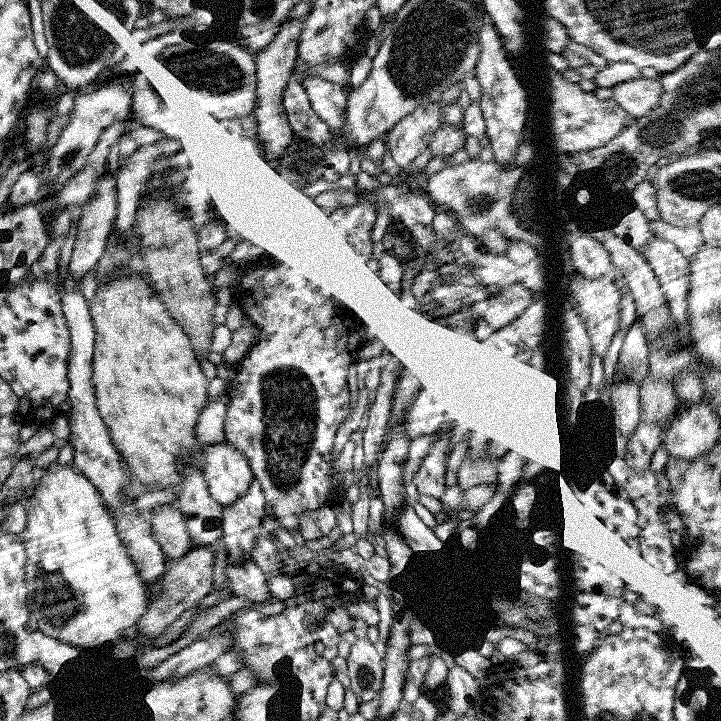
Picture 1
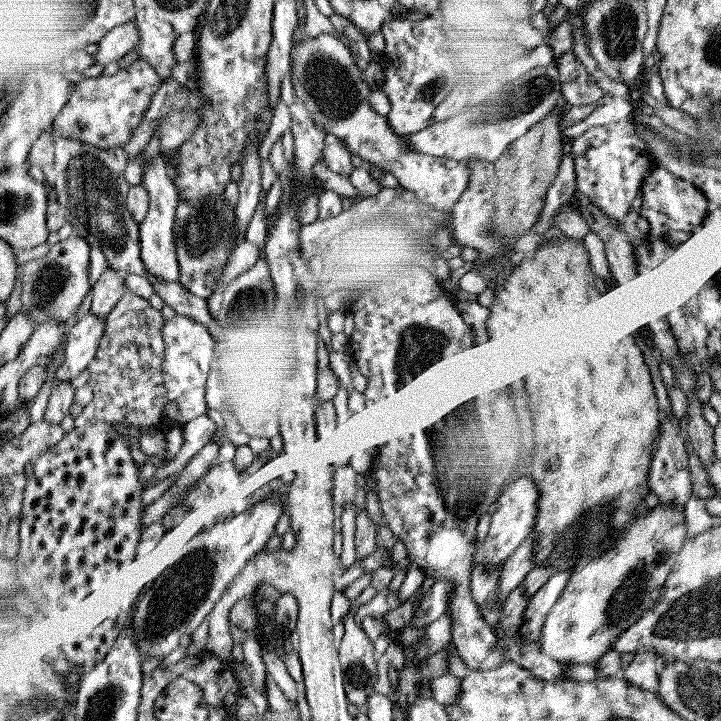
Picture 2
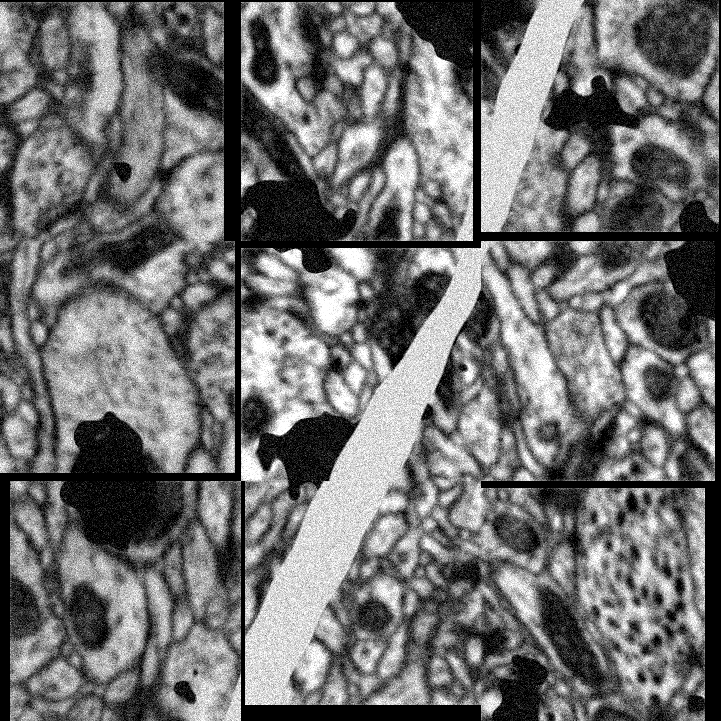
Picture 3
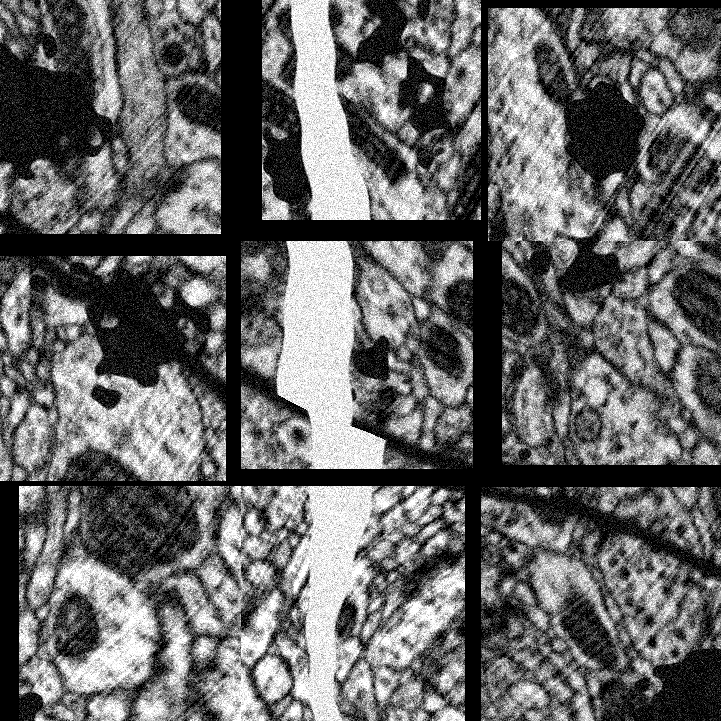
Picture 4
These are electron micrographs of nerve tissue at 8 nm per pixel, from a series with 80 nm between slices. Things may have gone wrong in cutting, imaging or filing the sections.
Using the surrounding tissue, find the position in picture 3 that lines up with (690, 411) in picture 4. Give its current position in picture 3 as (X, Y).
(641, 409)

